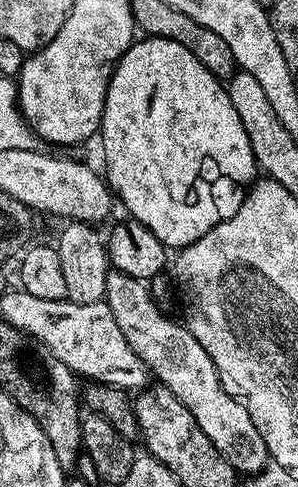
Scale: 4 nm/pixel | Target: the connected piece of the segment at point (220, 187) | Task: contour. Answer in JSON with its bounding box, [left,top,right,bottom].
[99,35,257,249]

